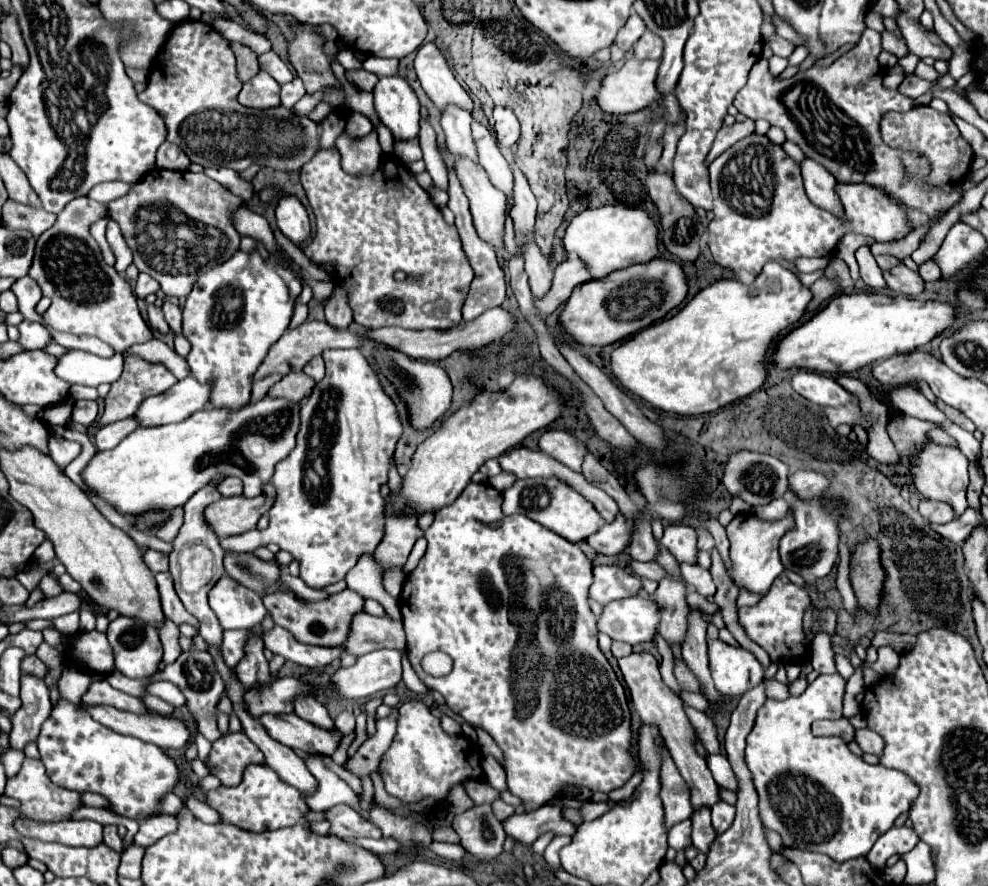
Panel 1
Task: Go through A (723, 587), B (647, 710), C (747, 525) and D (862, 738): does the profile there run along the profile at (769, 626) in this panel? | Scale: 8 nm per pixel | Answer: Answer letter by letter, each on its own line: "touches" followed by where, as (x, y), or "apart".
A: touches (748, 635)
B: apart
C: touches (771, 586)
D: apart

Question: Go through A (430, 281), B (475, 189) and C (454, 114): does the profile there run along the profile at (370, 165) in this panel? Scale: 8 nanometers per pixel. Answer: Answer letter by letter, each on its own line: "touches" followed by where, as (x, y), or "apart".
A: touches (357, 174)
B: apart
C: apart

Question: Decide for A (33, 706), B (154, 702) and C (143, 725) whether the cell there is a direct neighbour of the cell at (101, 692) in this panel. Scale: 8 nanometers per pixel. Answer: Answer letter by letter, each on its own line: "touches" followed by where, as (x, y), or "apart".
A: apart
B: touches (145, 705)
C: touches (119, 709)

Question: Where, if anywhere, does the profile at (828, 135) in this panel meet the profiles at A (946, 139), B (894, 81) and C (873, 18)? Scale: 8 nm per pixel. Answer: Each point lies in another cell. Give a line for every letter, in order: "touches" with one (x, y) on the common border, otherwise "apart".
A: touches (911, 150)
B: touches (885, 85)
C: touches (874, 29)

